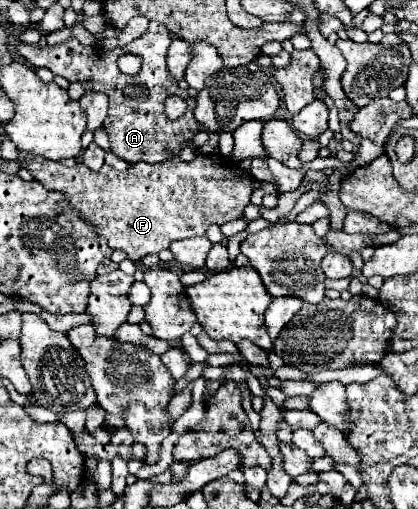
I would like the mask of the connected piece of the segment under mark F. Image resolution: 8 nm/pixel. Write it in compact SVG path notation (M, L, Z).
M18 153L20 165L32 173L36 181L40 181L46 189L54 189L66 193L72 207L80 211L102 237L106 237L110 249L122 249L128 253L132 261L140 261L148 253L160 253L168 249L172 241L204 235L210 225L224 225L228 221L240 219L244 207L250 203L250 195L256 189L262 189L262 183L252 177L252 173L244 171L232 159L222 155L198 155L194 161L184 163L178 157L160 163L134 163L126 171L116 171L104 165L100 171L86 169L86 165L78 163L74 167L66 167L64 163L34 157L28 153Z

